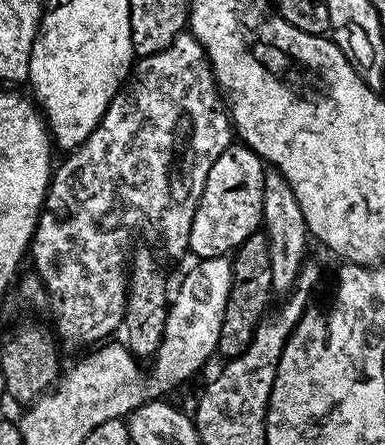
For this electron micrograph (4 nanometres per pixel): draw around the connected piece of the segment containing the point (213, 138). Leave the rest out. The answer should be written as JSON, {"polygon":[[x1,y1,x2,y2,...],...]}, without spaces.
{"polygon":[[183,33,176,37,176,41,172,41,172,45,168,45,168,49,164,49,160,53,155,55,149,55,143,59,138,59,136,66,131,70,127,80,122,84,122,88,116,93,116,97,112,97,112,101,108,105,108,109,104,113,104,117,100,121,100,125,96,125,96,129,92,129,92,133,84,140,83,143,78,146,75,151,69,152,65,156,66,160,62,164,55,166,53,168,52,174,50,176,50,187,46,191,46,201,42,208,42,214,38,217,38,228,34,231,34,238,30,240,30,250,28,252,29,258,32,260,34,258,33,270,36,272,39,279,42,281,43,287,46,288,46,298,48,300,48,308,54,314,54,327,53,330,56,332,58,330,58,335,67,343,70,347,86,347,89,343,94,343,93,345,101,344,103,341,109,340,110,335,114,330,119,330,122,327,122,318,126,315,126,289,128,286,128,260,132,255,132,246,130,247,130,234,137,229,141,223,146,223,151,219,152,222,166,223,166,228,162,231,162,243,166,246,166,251,170,255,178,255,181,251,185,252,190,245,190,230,192,229,192,217,196,217,196,209,200,205,200,197,204,193,204,181,208,181,208,169,212,169,213,163,216,161,216,157,220,157,220,153,224,153,224,149,228,149,232,142,232,124,230,122,230,112,224,102,223,96,220,94,218,89,218,84,214,82,214,71,210,67,210,58,206,56,206,50,200,46,197,41,195,41,194,36,189,33]]}

